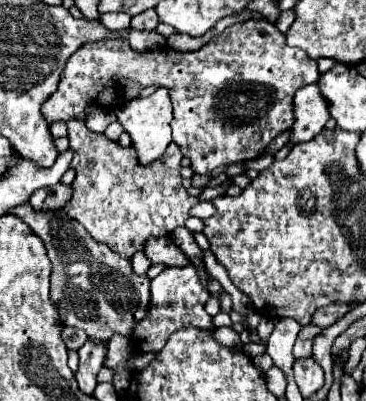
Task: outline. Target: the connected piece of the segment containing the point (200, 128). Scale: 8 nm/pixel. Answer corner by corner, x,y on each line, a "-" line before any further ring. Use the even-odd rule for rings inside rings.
249,19
245,23
231,25
201,49
187,53
173,51
165,45
149,53
137,53
125,39
103,39
85,43
67,59
57,91
43,103
43,117
47,119
47,125
57,121
67,123
71,119
87,121
87,107
91,103
113,109
125,101
137,99
139,91
149,85
167,87
171,91
173,106
172,141
179,145
185,157
191,159
191,169
205,175
219,165
261,157
265,147
279,133
289,129
293,121
293,93
305,85
315,83
317,79
317,63
305,51
289,47
285,43
285,35
279,33
273,23
263,19

